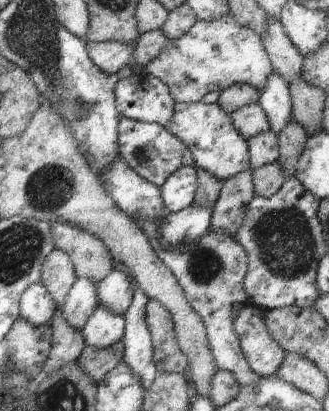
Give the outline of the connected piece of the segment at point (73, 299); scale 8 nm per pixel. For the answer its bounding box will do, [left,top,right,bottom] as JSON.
[61,276,98,330]

